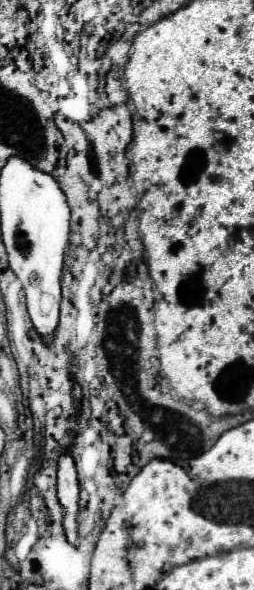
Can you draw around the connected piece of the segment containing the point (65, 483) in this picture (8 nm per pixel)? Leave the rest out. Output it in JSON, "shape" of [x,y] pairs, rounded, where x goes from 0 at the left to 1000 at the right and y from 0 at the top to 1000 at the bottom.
{"shape":[[[248,768],[232,775],[232,798],[224,798],[224,839],[232,853],[256,863],[248,893],[264,903],[264,914],[280,920],[303,920],[303,863],[311,863],[311,815],[303,798],[280,768]]]}

